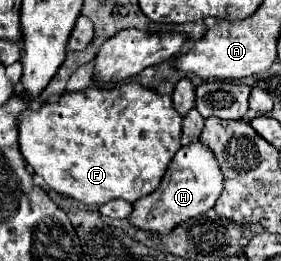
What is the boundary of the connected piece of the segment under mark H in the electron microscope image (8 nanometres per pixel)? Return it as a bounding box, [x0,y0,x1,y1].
[128,142,224,234]

